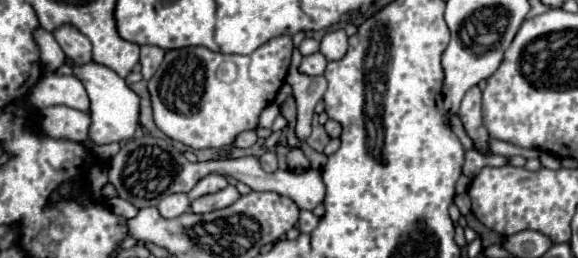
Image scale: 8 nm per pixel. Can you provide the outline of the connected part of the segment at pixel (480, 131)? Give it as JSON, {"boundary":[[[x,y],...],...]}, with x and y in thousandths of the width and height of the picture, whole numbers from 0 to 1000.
{"boundary":[[[817,337],[803,368],[803,384],[799,384],[792,453],[803,477],[803,500],[806,500],[810,531],[820,547],[820,578],[841,601],[844,593],[844,554],[848,554],[851,531],[848,531],[844,500],[834,477],[834,415],[830,415],[830,391],[834,391],[830,345],[827,337]]]}

